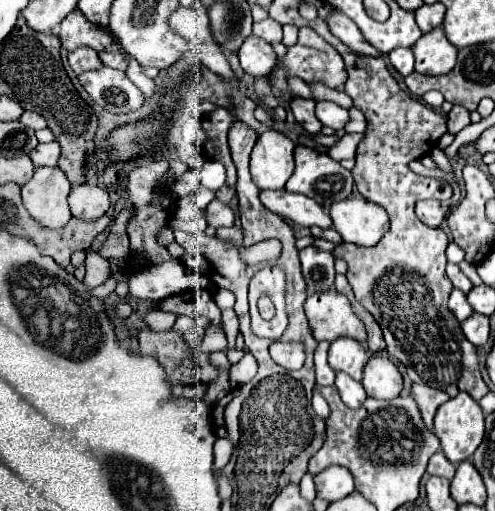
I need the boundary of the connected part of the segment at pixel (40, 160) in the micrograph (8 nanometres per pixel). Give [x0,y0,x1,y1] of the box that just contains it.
[29,142,59,166]

